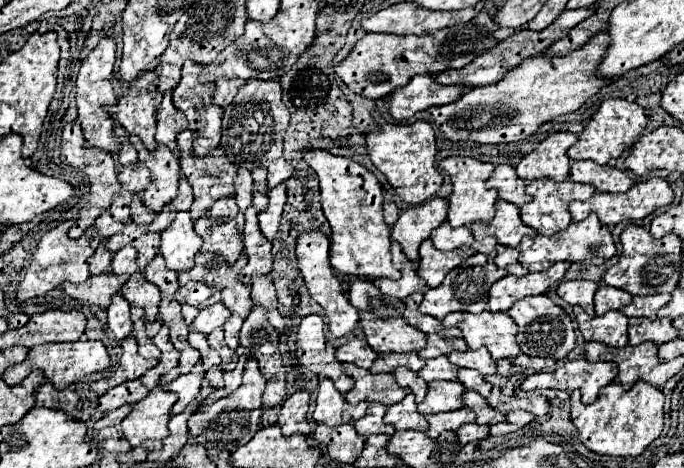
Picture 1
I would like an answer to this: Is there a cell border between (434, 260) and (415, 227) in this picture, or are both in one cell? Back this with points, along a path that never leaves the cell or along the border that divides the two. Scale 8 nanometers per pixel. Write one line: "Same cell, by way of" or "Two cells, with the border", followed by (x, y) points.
Two cells, with the border (416, 265), (419, 262), (419, 249), (421, 243), (425, 241), (425, 239), (430, 238)

